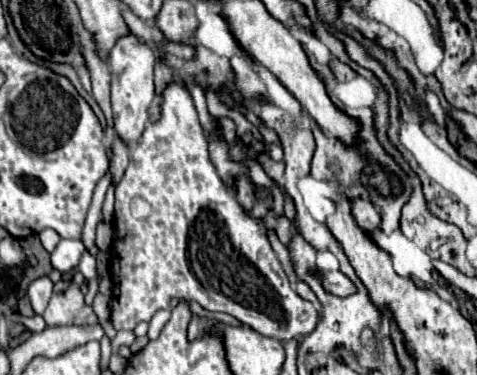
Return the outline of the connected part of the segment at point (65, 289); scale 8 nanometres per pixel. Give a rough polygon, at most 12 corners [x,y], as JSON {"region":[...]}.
{"region":[[58,281],[46,325],[96,323],[74,281]]}

